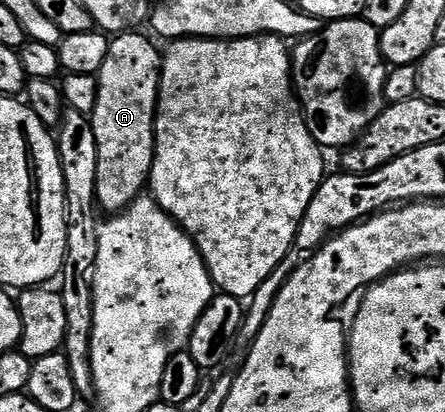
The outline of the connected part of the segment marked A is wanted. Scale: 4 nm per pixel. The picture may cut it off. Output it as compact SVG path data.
M127 32L113 39L108 48L108 60L98 69L98 95L92 115L98 149L96 188L98 204L103 211L121 212L147 189L150 169L154 163L154 115L158 113L158 87L162 85L163 55L142 32Z

